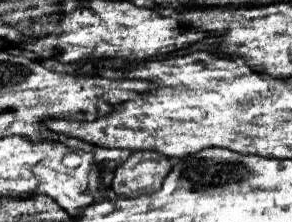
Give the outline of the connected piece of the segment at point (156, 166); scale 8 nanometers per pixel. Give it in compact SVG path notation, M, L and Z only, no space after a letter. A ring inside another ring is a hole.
M153 150L133 152L115 172L115 180L111 188L115 194L123 194L127 198L139 194L151 194L161 188L163 178L171 172L173 164L167 156L157 154Z

